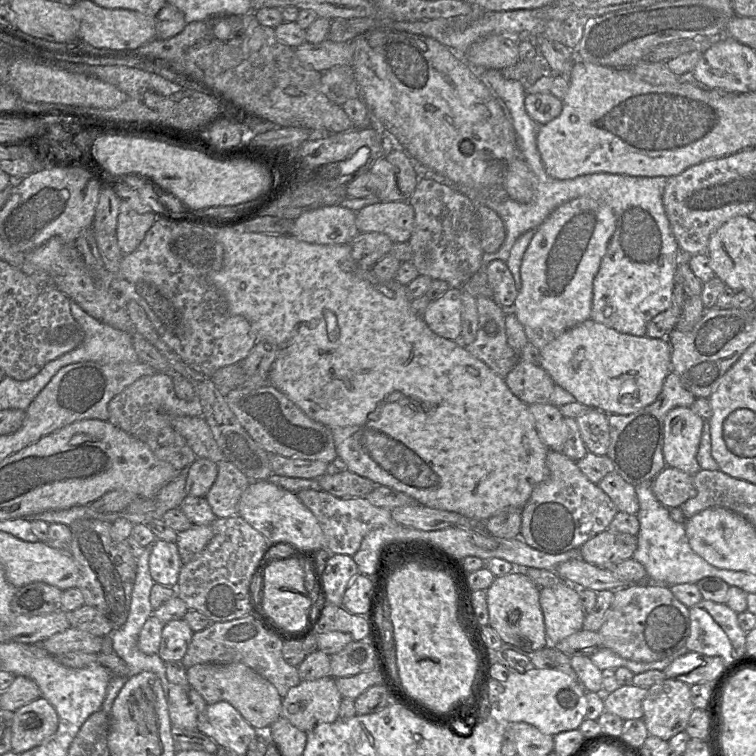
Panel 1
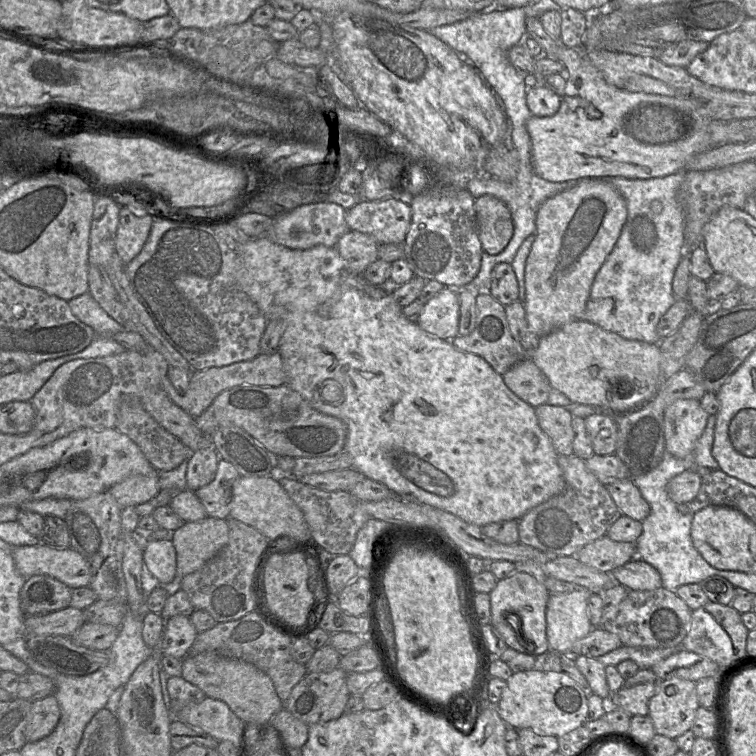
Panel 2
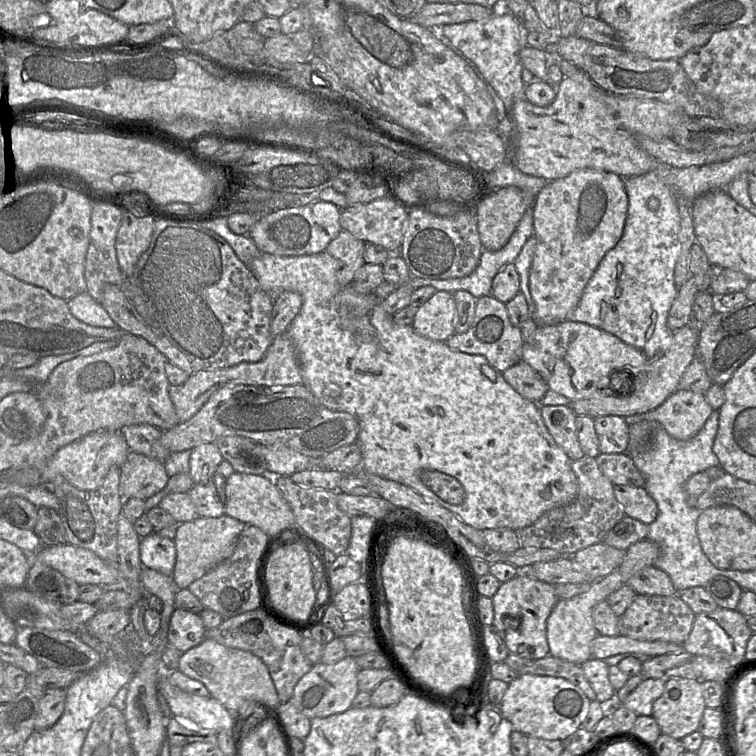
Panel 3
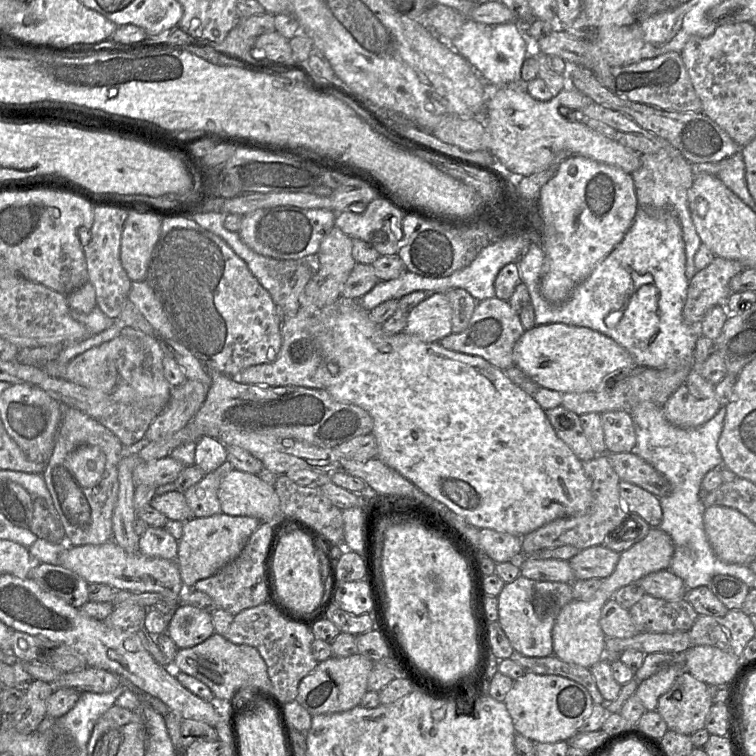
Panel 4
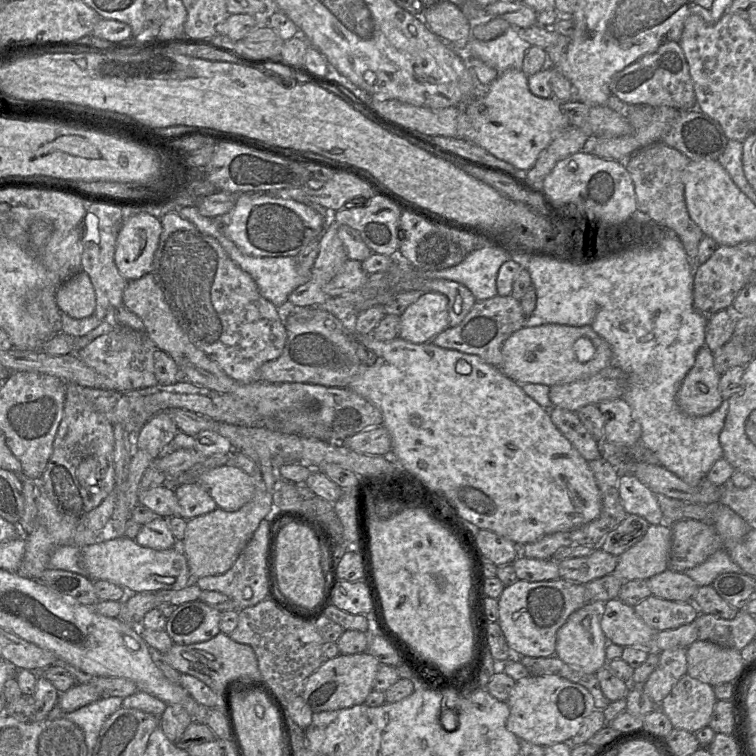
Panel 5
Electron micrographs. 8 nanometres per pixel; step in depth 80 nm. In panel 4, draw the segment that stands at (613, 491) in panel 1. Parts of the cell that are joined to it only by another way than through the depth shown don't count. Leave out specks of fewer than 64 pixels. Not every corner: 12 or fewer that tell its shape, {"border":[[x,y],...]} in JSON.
{"border":[[630,482],[619,483],[624,507],[651,527],[663,518],[660,499]]}

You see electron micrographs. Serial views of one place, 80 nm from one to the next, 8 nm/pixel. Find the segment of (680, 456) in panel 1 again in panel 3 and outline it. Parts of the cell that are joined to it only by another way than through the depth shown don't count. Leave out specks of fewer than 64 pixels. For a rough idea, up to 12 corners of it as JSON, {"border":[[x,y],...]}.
{"border":[[678,389],[633,419],[687,440],[713,411],[705,394]]}

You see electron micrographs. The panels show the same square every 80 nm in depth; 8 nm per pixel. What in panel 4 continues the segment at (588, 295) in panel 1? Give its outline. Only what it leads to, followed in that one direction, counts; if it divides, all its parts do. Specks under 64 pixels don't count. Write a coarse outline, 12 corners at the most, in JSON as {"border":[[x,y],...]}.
{"border":[[562,161],[533,208],[554,305],[623,240],[633,178]]}

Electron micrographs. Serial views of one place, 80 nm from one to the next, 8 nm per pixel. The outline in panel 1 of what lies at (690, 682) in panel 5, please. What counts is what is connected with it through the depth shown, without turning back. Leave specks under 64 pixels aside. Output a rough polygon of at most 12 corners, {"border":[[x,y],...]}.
{"border":[[665,679],[642,708],[649,734],[669,741],[695,709],[691,686]]}

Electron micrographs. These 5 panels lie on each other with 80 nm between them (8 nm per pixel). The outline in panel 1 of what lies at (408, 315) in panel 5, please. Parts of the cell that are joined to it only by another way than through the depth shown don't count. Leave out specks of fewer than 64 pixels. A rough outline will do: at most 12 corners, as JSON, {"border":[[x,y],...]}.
{"border":[[459,288],[431,301],[423,320],[437,335],[459,341]]}

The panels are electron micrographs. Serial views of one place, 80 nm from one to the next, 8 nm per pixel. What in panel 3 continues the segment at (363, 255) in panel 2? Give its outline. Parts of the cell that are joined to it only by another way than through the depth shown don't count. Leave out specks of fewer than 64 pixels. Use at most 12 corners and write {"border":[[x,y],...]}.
{"border":[[346,230],[328,244],[337,281],[351,286],[365,264],[364,242]]}

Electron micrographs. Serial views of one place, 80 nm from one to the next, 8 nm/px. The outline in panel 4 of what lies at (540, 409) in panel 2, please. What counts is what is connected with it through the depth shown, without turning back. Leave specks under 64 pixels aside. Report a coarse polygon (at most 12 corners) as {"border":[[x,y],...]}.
{"border":[[562,405],[545,412],[557,436],[581,461],[597,456],[578,414]]}

